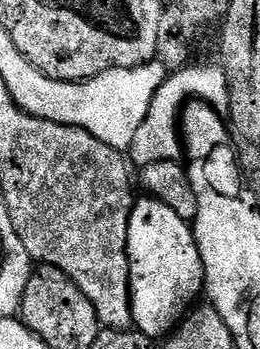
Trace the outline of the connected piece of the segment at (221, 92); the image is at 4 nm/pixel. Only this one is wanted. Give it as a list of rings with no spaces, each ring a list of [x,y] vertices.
[[[190,64],[184,70],[166,77],[164,84],[155,92],[151,108],[147,108],[147,116],[143,116],[143,124],[139,124],[139,132],[135,132],[135,140],[131,140],[127,151],[127,158],[130,158],[128,161],[134,167],[140,168],[159,160],[177,160],[182,157],[183,138],[179,133],[179,119],[182,117],[183,107],[190,100],[207,102],[218,112],[228,111],[229,93],[223,68],[219,64],[197,65]]]

